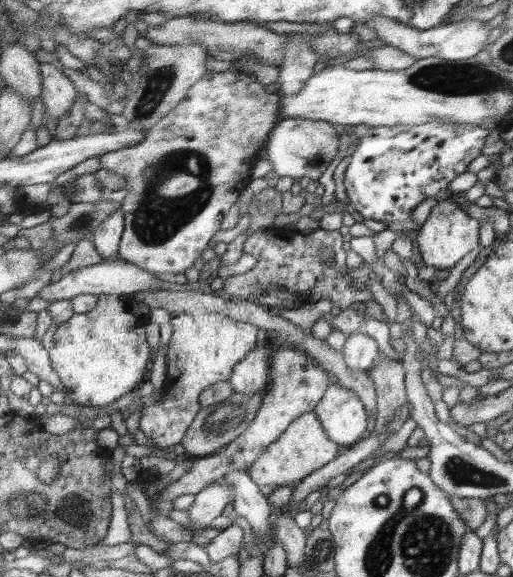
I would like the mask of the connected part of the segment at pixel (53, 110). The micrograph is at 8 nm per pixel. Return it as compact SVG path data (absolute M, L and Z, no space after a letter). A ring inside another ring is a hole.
M39 64L41 74L41 90L45 105L44 123L59 120L74 105L78 92L73 82L65 74L51 64Z

